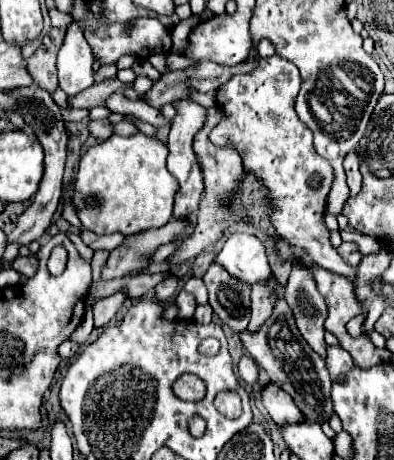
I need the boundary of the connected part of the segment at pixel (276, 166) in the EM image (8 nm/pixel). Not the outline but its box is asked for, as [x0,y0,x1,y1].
[209,56,357,280]

